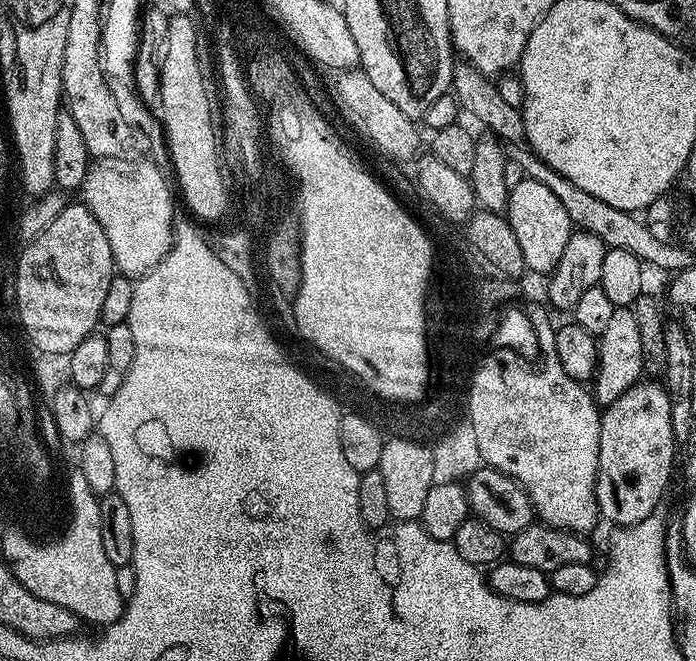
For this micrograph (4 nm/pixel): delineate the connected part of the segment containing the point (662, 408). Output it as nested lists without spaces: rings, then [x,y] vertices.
[[[652,378],[641,379],[603,409],[600,417],[600,449],[596,471],[596,504],[600,515],[612,526],[637,524],[653,515],[668,483],[672,480],[672,463],[676,460],[678,441],[670,422],[670,398],[663,383]]]

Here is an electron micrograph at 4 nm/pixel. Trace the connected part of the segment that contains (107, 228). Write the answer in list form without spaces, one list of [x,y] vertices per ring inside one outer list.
[[[96,162],[91,165],[84,179],[82,189],[82,202],[98,218],[98,226],[106,234],[106,242],[110,244],[112,251],[112,263],[119,275],[129,278],[139,278],[152,272],[166,258],[166,254],[172,248],[172,237],[178,223],[176,217],[176,204],[172,201],[174,188],[168,180],[152,164],[136,162],[131,166],[125,166],[120,162]]]

